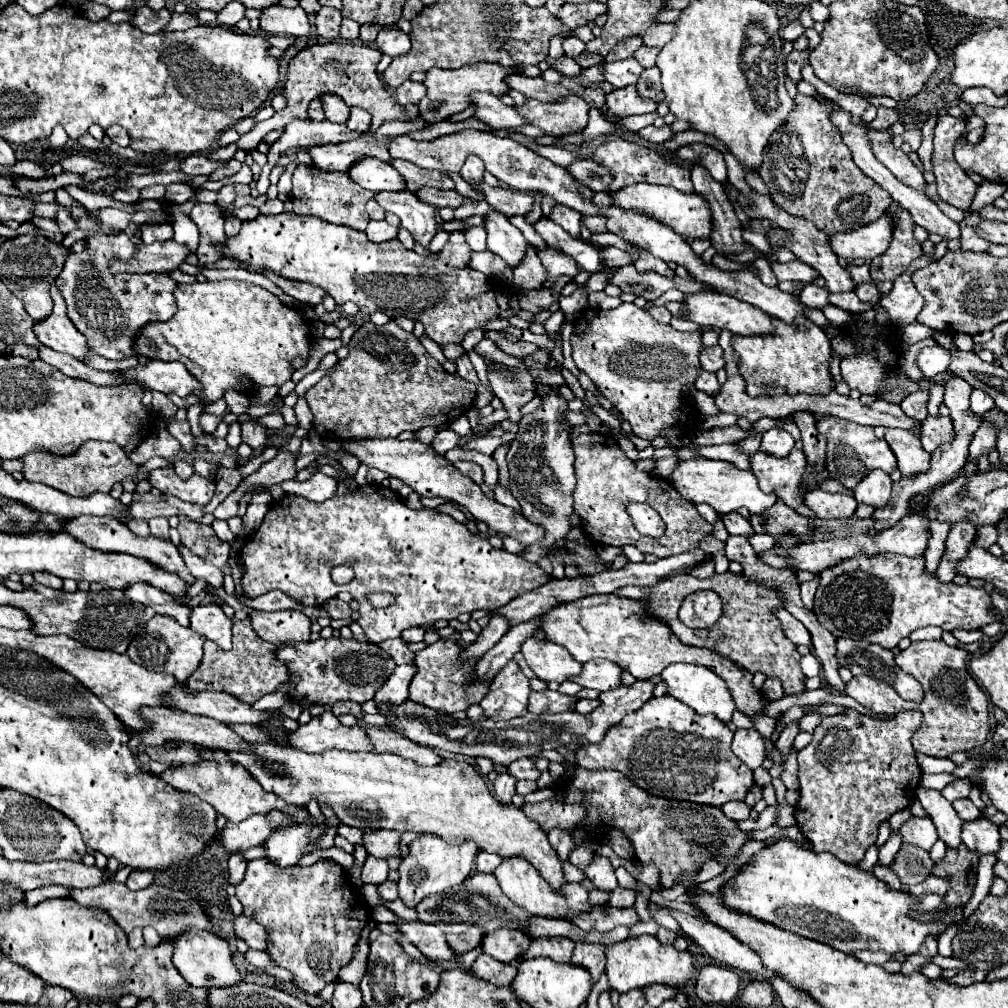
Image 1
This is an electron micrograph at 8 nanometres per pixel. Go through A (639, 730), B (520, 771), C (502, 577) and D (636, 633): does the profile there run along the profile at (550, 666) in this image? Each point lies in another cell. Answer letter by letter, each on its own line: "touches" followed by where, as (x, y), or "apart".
A: apart
B: apart
C: apart
D: touches (565, 649)

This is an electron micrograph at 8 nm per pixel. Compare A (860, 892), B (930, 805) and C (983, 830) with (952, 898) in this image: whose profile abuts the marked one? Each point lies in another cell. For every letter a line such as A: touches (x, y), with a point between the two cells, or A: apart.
A: touches (951, 906)
B: touches (954, 847)
C: touches (970, 849)

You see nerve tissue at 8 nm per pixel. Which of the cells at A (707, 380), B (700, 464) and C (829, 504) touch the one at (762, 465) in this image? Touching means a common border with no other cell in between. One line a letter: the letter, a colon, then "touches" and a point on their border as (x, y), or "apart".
A: apart
B: touches (761, 488)
C: touches (810, 508)

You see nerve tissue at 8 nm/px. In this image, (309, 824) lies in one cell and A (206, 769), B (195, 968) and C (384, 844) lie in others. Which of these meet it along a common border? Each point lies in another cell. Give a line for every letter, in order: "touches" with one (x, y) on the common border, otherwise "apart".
A: touches (297, 823)
B: apart
C: apart

